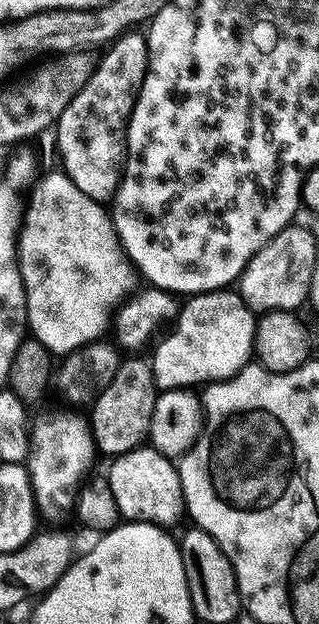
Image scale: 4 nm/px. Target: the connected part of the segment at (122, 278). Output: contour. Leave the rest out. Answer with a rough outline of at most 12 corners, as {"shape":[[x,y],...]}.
{"shape":[[39,180],[17,245],[29,334],[105,336],[140,275],[111,212]]}

